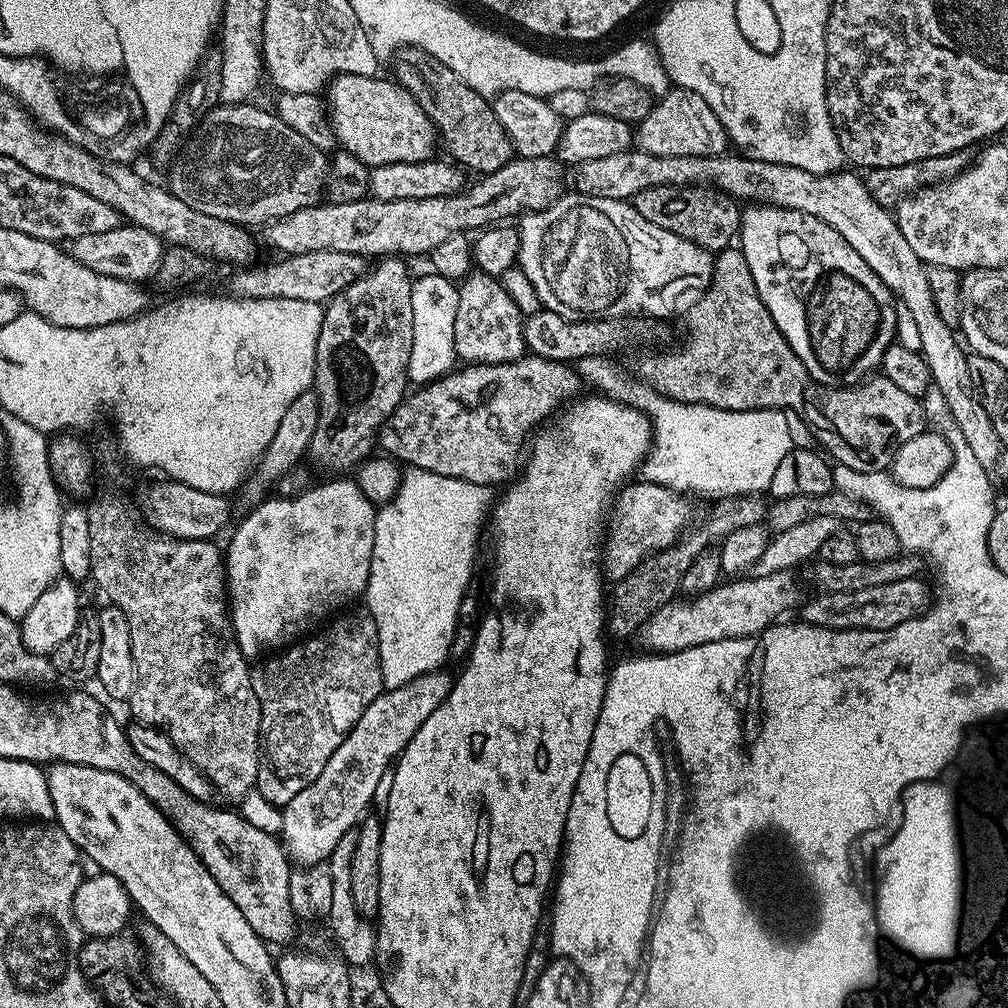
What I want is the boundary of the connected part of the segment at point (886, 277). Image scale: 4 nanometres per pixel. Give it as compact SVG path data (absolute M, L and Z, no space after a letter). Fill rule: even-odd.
M631 148L579 165L576 170L577 191L581 195L627 201L654 185L677 190L683 187L713 186L738 202L798 210L826 222L874 270L875 276L887 286L901 307L910 312L919 331L919 352L928 368L929 379L944 400L960 432L959 439L968 444L984 468L993 469L999 463L1002 445L993 428L991 413L985 410L987 407L966 385L966 354L963 345L958 344L957 333L952 326L944 323L936 308L928 282L927 265L911 249L910 242L903 237L895 217L870 194L867 183L852 170L816 175L794 166L762 162L743 154L732 155L658 156L639 148Z

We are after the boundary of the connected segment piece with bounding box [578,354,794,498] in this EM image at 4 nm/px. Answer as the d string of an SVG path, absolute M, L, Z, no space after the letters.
M608 354L584 357L578 361L578 371L581 381L597 384L609 400L639 408L652 421L654 443L642 460L646 468L648 465L647 483L660 484L677 494L713 492L716 498L760 494L770 488L780 460L794 447L790 420L783 411L763 408L735 412L671 401L638 382L612 358Z

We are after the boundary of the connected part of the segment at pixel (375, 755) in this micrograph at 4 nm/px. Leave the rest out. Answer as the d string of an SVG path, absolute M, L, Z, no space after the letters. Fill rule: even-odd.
M448 670L427 672L425 676L414 678L401 688L381 691L380 696L374 698L370 706L366 706L362 718L358 718L356 725L348 731L348 737L342 742L342 746L338 746L338 750L330 754L330 762L322 766L322 774L318 774L318 778L314 778L314 782L310 782L306 790L298 790L298 794L294 794L294 798L290 798L290 802L283 805L282 843L289 861L300 866L323 864L327 861L334 846L338 846L338 838L353 831L358 821L365 815L364 807L372 804L372 795L374 790L378 790L382 774L393 767L394 761L408 745L410 738L414 738L418 726L422 726L422 722L426 722L426 718L430 718L430 714L438 710L438 706L450 694L453 683L453 673L448 673Z

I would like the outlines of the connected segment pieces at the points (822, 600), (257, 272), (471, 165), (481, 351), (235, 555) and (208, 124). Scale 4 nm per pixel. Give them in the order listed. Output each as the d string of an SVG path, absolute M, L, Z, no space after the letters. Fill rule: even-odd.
M912 576L864 590L822 592L801 607L801 610L803 609L801 619L807 624L820 625L823 628L838 630L856 628L885 632L901 625L902 622L915 620L928 610L932 597L930 598L928 588L921 580L921 577Z
M314 250L310 254L284 256L277 264L264 264L261 268L245 267L232 280L231 291L240 298L294 298L298 302L323 305L338 295L343 288L359 280L366 271L365 257L346 254L338 250Z
M405 47L397 53L394 65L397 83L422 106L422 110L436 126L441 145L457 165L475 174L488 175L513 159L513 144L500 124L493 103L473 87L467 86L445 63L438 62L420 48Z
M476 270L459 287L454 344L457 357L465 363L504 364L525 355L524 313L500 283L497 277Z
M348 478L329 479L332 480L329 484L320 484L293 500L261 499L253 507L257 508L237 526L228 552L226 548L226 591L230 597L232 629L236 631L236 641L245 657L252 658L256 644L276 650L307 637L329 617L339 613L343 604L365 595L377 509L355 479L344 479Z
M252 102L224 104L205 114L180 155L172 161L172 173L166 184L175 196L186 202L186 206L202 210L202 214L210 214L241 226L267 226L283 216L321 203L329 164L329 157L318 150L318 146L306 142L298 130L290 130L290 126L286 126L286 122L282 122L275 111L255 108Z

